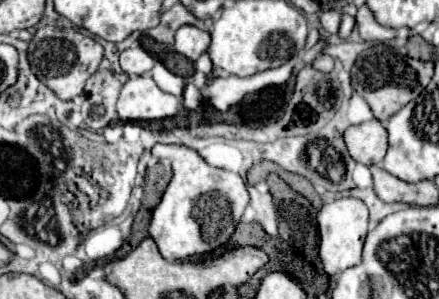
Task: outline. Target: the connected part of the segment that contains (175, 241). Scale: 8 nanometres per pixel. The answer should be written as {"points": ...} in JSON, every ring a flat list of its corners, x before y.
{"points":[[156,144,152,148,152,156,166,158,172,166,172,180,160,204,154,208,150,222,150,236,160,254,166,260,176,262,220,248,232,236,250,200,244,180,234,172,206,164,204,158,188,146]]}

